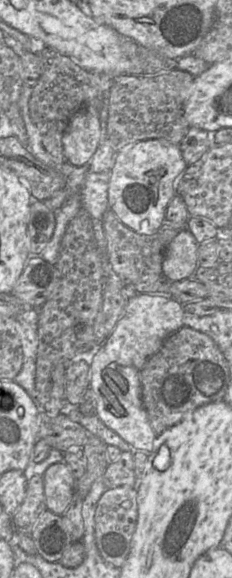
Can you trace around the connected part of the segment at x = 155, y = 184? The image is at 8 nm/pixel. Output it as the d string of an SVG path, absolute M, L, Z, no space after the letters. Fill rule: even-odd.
M163 139L135 142L115 155L108 187L109 208L128 228L139 234L158 231L165 219L166 208L176 195L175 183L187 164L180 147Z

